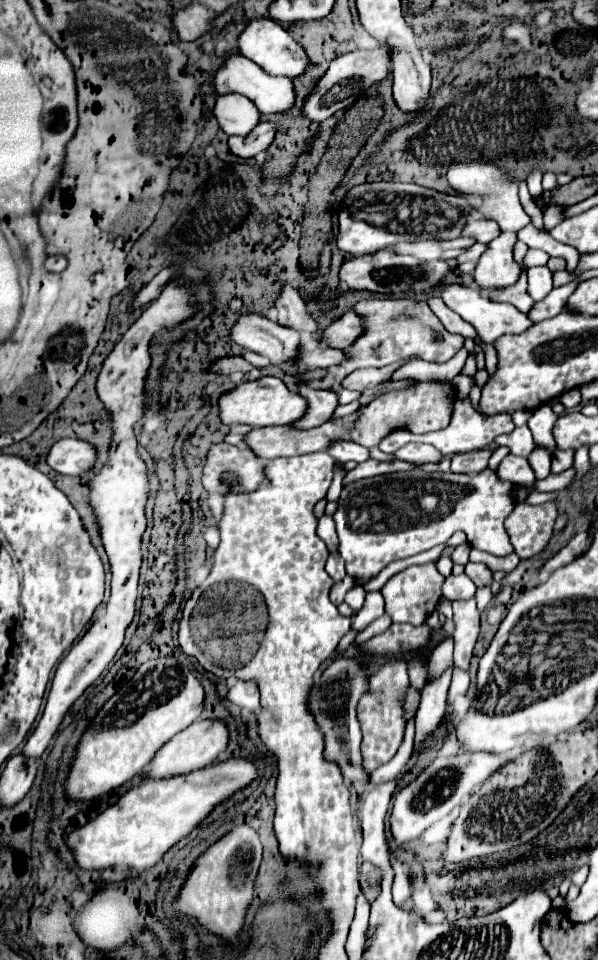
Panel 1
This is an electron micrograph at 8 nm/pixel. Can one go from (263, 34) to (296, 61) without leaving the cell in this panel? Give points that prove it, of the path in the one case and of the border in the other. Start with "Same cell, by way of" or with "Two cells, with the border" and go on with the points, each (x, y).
Same cell, by way of (269, 56)

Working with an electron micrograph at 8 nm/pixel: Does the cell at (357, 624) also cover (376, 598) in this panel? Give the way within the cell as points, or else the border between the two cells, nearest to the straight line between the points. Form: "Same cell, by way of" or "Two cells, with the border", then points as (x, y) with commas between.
Same cell, by way of (370, 612)

